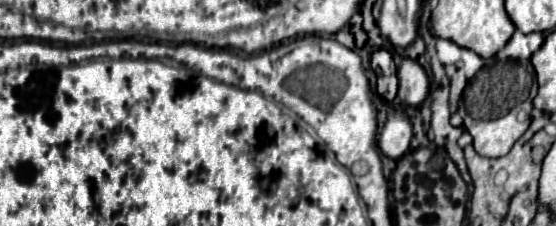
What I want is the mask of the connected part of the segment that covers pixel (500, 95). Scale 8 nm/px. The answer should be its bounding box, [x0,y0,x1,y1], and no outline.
[460,61,536,157]

